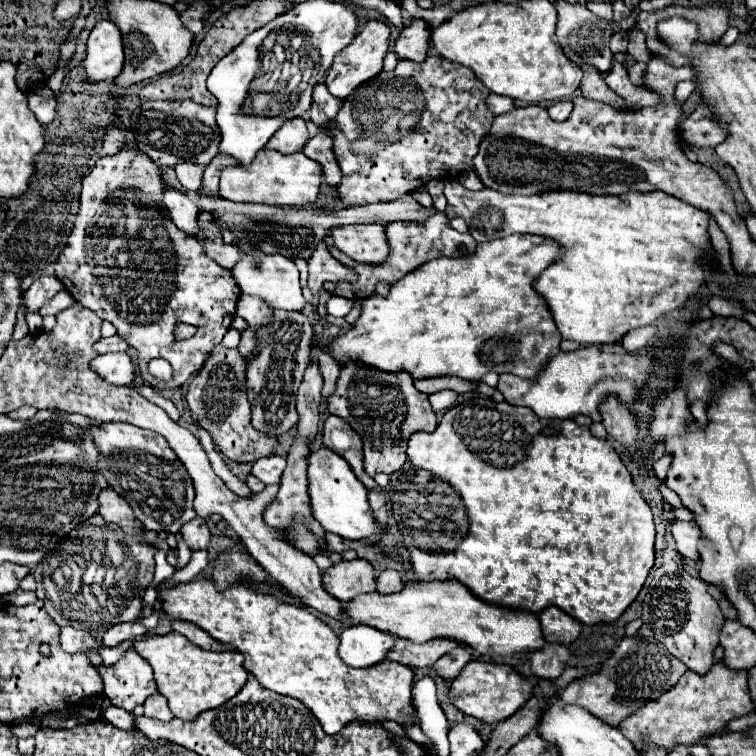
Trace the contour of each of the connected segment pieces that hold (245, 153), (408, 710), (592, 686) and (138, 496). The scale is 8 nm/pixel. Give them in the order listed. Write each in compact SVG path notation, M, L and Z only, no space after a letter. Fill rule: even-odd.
M245 38L233 52L229 52L225 58L217 62L217 66L211 70L209 80L207 80L209 92L219 100L219 106L217 106L217 126L221 130L219 152L233 156L243 166L253 162L255 154L267 144L267 140L285 122L285 120L267 120L267 117L263 116L245 116L243 112L239 112L249 92L249 82L255 78L257 70L259 70L259 56L251 52L249 40Z
M199 578L177 586L169 586L167 582L163 582L157 588L157 594L163 598L163 614L167 614L173 620L193 622L195 626L209 632L215 640L223 644L233 644L245 656L245 670L251 672L259 680L259 684L263 684L267 690L301 700L317 716L327 734L337 734L351 720L395 720L399 724L417 722L415 710L411 706L411 684L415 672L391 660L383 660L371 668L351 668L343 664L343 660L339 660L337 654L339 640L335 638L335 632L323 620L319 620L315 614L301 606L285 604L273 594L263 594L243 582L235 582L233 586L221 592L217 590L213 578Z
M635 634L619 644L619 648L605 662L599 674L571 682L561 694L561 700L565 704L577 704L581 708L587 708L593 716L617 728L627 716L631 716L641 706L645 706L645 702L655 700L663 692L673 688L677 680L683 676L683 672L685 672L685 664L679 658L671 656L661 642L649 636L645 638Z
M103 422L87 430L99 450L99 472L129 502L147 530L177 534L185 522L197 516L193 508L193 480L163 436L127 422Z

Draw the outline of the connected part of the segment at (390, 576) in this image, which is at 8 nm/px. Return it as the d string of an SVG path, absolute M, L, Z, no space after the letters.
M385 570L385 572L381 572L379 574L379 578L377 578L377 590L381 592L381 594L393 594L393 592L399 592L399 590L403 590L403 580L401 580L401 576L399 576L399 572L397 570Z

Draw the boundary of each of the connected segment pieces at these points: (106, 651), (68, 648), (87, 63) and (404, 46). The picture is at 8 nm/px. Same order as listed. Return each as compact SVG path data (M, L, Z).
M125 640L125 642L121 642L119 646L113 646L113 648L103 648L103 652L101 652L101 664L115 664L115 660L125 652L125 650L129 650L131 648L131 644L133 644L134 640Z
M63 626L59 638L65 652L89 652L91 648L97 648L97 640L89 632L75 630L73 626Z
M111 20L95 24L87 38L87 56L81 62L87 82L115 80L123 70L121 32Z
M413 20L395 40L393 52L399 58L407 58L407 60L415 60L415 62L423 62L427 58L427 48L429 48L429 36L431 36L431 28L427 22L423 20Z

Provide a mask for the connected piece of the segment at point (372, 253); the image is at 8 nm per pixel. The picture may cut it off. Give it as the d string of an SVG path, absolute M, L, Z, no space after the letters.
M353 224L329 230L333 244L349 258L365 264L379 264L387 258L387 236L383 224Z

